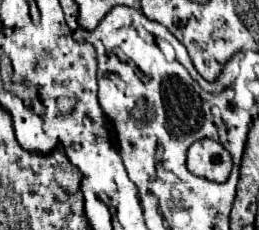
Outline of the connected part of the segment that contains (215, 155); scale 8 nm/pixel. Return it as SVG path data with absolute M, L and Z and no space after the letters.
M198 140L188 150L188 170L194 176L202 176L210 182L226 182L232 170L230 152L214 140Z

